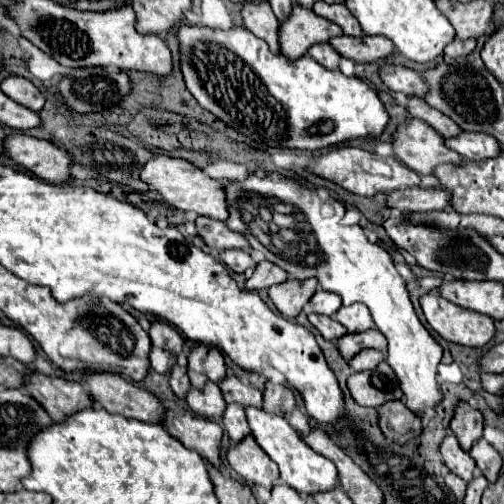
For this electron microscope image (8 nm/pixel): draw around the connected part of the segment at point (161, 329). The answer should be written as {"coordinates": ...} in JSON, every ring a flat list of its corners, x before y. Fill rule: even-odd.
{"coordinates":[[162,322,152,324,150,340,152,340,152,346,168,350,174,356,178,356,184,348,184,338,170,324,162,324]]}

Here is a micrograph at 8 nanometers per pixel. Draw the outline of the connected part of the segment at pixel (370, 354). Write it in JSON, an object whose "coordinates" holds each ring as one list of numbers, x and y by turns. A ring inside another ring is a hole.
{"coordinates":[[366,348,366,350,358,352,352,360,348,360,348,364,350,364,352,372,362,372,362,370,372,370,372,368,376,368,384,358,386,358,384,352]]}

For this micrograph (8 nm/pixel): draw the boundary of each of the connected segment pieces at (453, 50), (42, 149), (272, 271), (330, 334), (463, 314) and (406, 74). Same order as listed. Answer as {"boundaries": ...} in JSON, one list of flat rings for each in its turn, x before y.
{"boundaries":[[[454,40,450,42,446,48,444,48,444,54,448,58,462,58,462,56,468,56,472,50,476,48,476,40]],[[12,132,4,138,4,154,18,166,30,170,38,178,60,184,70,178,68,154,48,140,38,140,22,132]],[[262,260,262,262,256,266,254,274,246,280,246,290,270,288,270,286,274,286,274,284,284,282,286,278,288,278,288,274,286,274,282,268,274,266,274,264,268,262,268,260]],[[308,314,308,320,312,326,326,338,326,340,338,340,346,334,346,328,336,322,332,316,322,316,322,314]],[[432,292,422,296,420,306,428,324,448,342,482,348,494,336,494,320,484,314,464,310,444,300,440,294]],[[384,64,380,68,380,76,384,84,394,92,404,92,406,96,418,96,418,98,424,98,428,94,426,80,418,72,408,70,404,66]]]}

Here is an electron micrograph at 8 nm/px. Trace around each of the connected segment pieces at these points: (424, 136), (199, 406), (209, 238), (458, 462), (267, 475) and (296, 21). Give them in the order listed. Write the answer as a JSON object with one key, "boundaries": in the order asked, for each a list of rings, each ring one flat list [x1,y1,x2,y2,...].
{"boundaries":[[[412,120,406,130,398,130,394,134,394,150,396,158,404,162,408,168,424,174,434,174,440,164,464,164,466,160,458,156,458,152,446,148,444,138,434,132,426,122]],[[208,382,202,390,190,388,186,402,194,414,208,418,208,420,222,418,222,412,226,410,226,402,222,398,222,392,220,392,218,384,214,384,214,382]],[[198,216,196,218,196,230,198,236,202,238,202,242,208,248,216,248,216,250,226,250,226,248,248,248,248,242,242,234,230,230,224,222,214,220,214,218,206,218,206,216]],[[448,434,442,440,440,452,442,452,442,460,444,460,444,464,448,466,450,472,454,472,456,476,460,476,466,482,470,482,474,478,472,476,474,468,476,468,474,458,466,450,462,450,462,446,458,444,458,440,456,440,454,434]],[[246,436,242,442,234,444,226,454,228,464,250,484,260,484,264,488,272,488,274,480,278,480,278,466,258,448,254,436]],[[294,4,292,16,280,24,280,50,286,58,296,60,302,58,314,44,330,42,330,38,342,34,342,28,338,28,334,22]]]}

